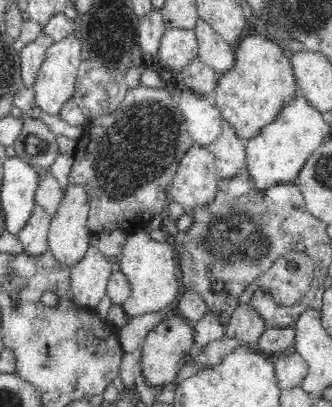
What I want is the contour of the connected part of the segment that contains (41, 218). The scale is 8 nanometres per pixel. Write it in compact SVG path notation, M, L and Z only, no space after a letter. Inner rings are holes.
M35 204L26 226L18 231L18 240L28 254L44 254L49 249L47 232L51 215L40 204Z

